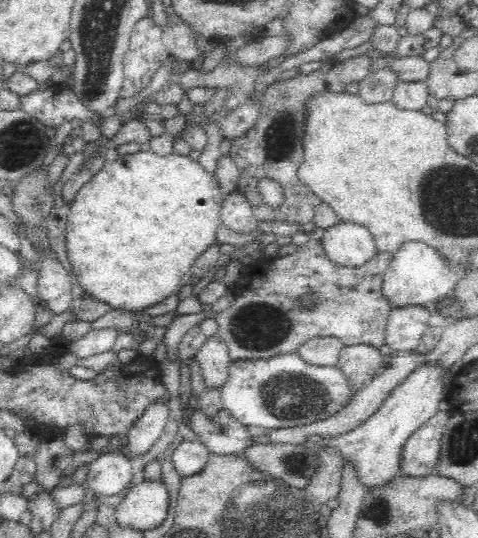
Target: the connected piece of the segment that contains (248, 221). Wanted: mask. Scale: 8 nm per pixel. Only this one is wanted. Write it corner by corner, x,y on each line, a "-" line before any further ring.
238,190
224,195
218,214
221,226
237,233
255,231
260,222
247,198

